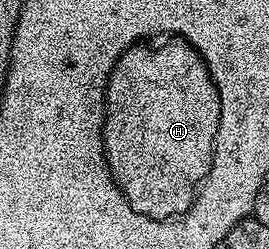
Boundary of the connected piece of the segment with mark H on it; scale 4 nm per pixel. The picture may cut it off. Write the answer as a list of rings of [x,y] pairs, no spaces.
[[[180,37],[170,38],[168,41],[161,41],[158,47],[153,45],[134,45],[128,47],[120,57],[117,64],[113,66],[113,72],[109,75],[109,80],[105,86],[105,114],[103,116],[103,138],[105,140],[105,158],[109,164],[109,171],[113,175],[113,180],[117,183],[117,188],[123,193],[123,197],[139,213],[148,219],[159,219],[168,221],[174,217],[180,217],[193,206],[193,197],[197,194],[198,187],[204,183],[207,173],[213,164],[215,154],[215,144],[219,139],[221,130],[221,102],[215,81],[209,72],[209,66],[203,61],[203,57],[191,44],[185,42]]]

